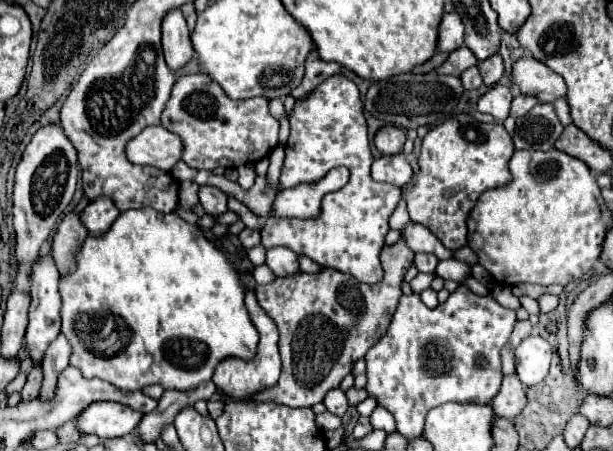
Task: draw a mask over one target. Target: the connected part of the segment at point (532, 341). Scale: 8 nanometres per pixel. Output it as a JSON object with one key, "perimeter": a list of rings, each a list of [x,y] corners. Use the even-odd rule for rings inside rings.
{"perimeter":[[[527,336],[517,348],[515,348],[515,368],[517,376],[525,386],[539,384],[551,364],[551,346],[541,336]]]}

